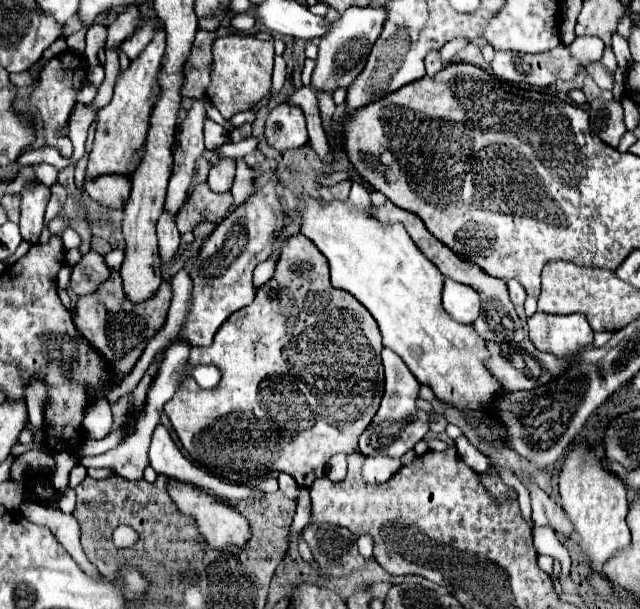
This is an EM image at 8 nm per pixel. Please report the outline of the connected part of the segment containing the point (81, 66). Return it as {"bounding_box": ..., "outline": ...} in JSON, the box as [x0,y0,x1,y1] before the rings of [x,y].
{"bounding_box":[30,53,86,157],"outline":[[[62,53],[54,59],[50,59],[44,67],[44,71],[40,73],[40,81],[30,97],[32,105],[38,105],[40,113],[42,113],[42,119],[44,119],[44,133],[46,133],[46,145],[48,147],[58,147],[60,153],[64,157],[70,157],[72,155],[72,143],[68,137],[56,137],[58,129],[64,127],[70,119],[70,113],[74,109],[74,101],[76,101],[76,95],[84,83],[84,77],[86,77],[86,63],[74,55],[74,53]]]}

